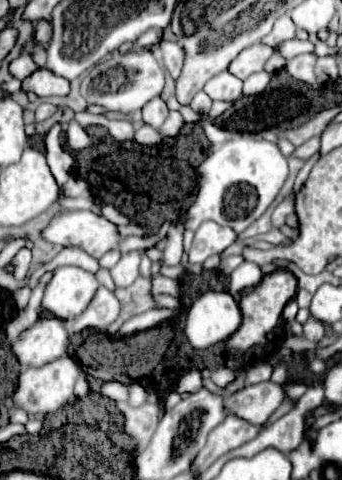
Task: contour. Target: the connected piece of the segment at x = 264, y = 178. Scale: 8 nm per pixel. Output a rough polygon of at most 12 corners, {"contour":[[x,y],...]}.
{"contour":[[202,129],[210,153],[186,229],[236,235],[276,199],[288,159],[259,133]]}

